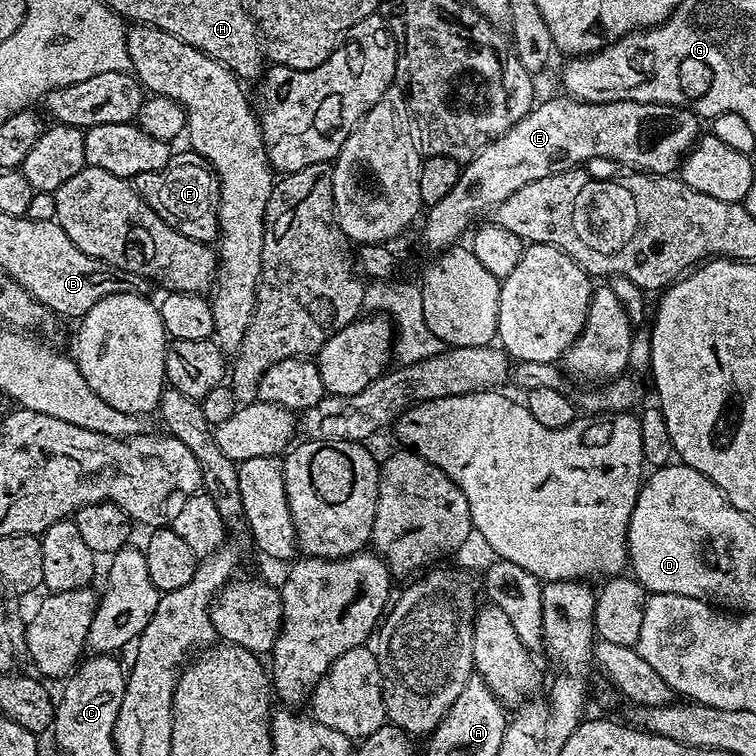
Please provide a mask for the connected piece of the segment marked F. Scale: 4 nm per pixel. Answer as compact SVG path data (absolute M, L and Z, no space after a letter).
M185 150L169 159L166 166L157 172L143 172L134 177L134 187L142 199L178 234L212 242L220 235L220 222L216 210L220 207L220 182L215 172L200 159L197 152Z

